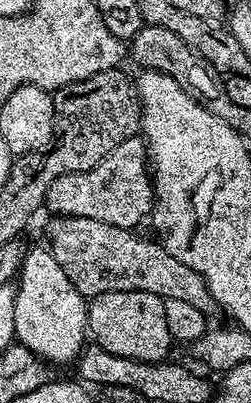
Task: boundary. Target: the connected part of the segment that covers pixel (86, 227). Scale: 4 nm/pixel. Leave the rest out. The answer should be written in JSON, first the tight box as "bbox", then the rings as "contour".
{"bbox":[47,216,217,316],"contour":[[[63,216],[49,219],[47,249],[85,300],[102,296],[102,292],[150,292],[163,299],[186,300],[206,316],[217,313],[216,301],[203,276],[182,264],[178,256],[170,256],[159,241],[139,238],[132,230],[102,224],[102,220]]]}

